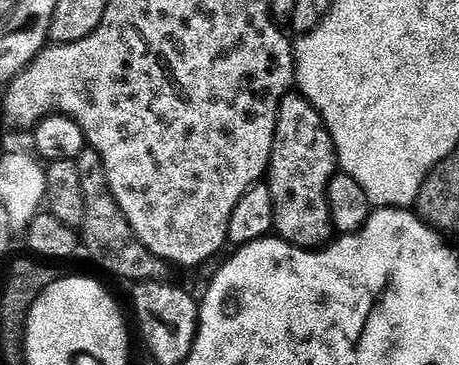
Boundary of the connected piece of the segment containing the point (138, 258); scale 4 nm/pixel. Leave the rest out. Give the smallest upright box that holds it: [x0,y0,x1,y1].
[76,146,171,282]

